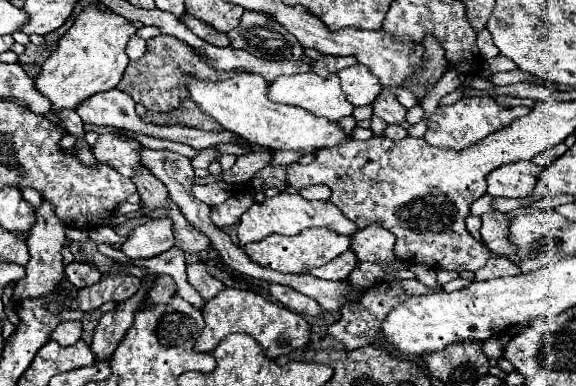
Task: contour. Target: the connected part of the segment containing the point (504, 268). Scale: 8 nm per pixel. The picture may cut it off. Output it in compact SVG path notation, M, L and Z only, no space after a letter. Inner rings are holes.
M490 256L488 262L480 270L476 270L476 280L492 280L500 276L518 276L518 274L520 274L520 268L508 258Z

